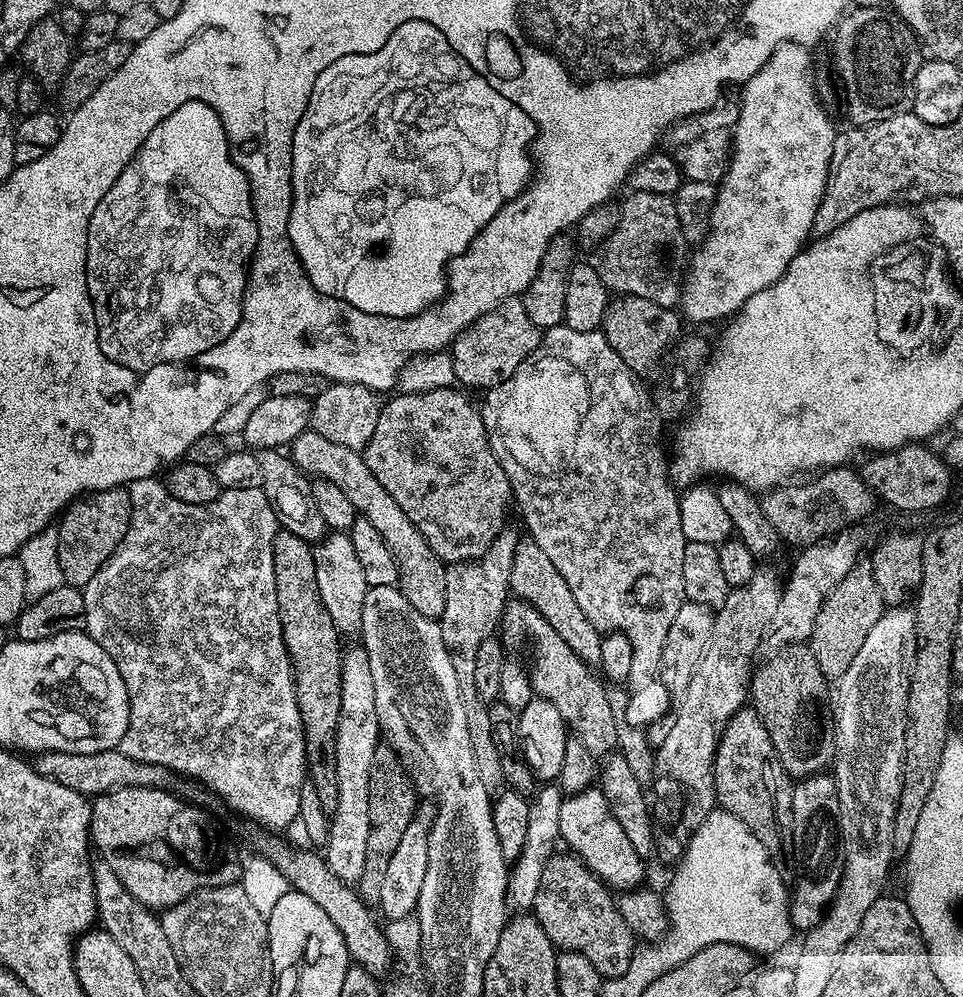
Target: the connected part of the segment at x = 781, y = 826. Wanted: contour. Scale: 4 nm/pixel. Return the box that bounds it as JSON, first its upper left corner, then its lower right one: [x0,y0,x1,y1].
[716,706,796,882]

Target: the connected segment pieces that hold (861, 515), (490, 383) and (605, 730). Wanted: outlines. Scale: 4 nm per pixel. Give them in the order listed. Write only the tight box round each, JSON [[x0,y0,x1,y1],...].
[[760,466,878,546],[450,299,542,389],[498,599,620,758]]

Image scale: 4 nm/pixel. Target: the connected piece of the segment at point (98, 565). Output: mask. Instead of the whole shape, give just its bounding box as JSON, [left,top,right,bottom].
[58,487,132,589]

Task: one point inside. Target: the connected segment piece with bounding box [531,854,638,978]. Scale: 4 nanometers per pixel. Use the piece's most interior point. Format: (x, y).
(572, 905)

